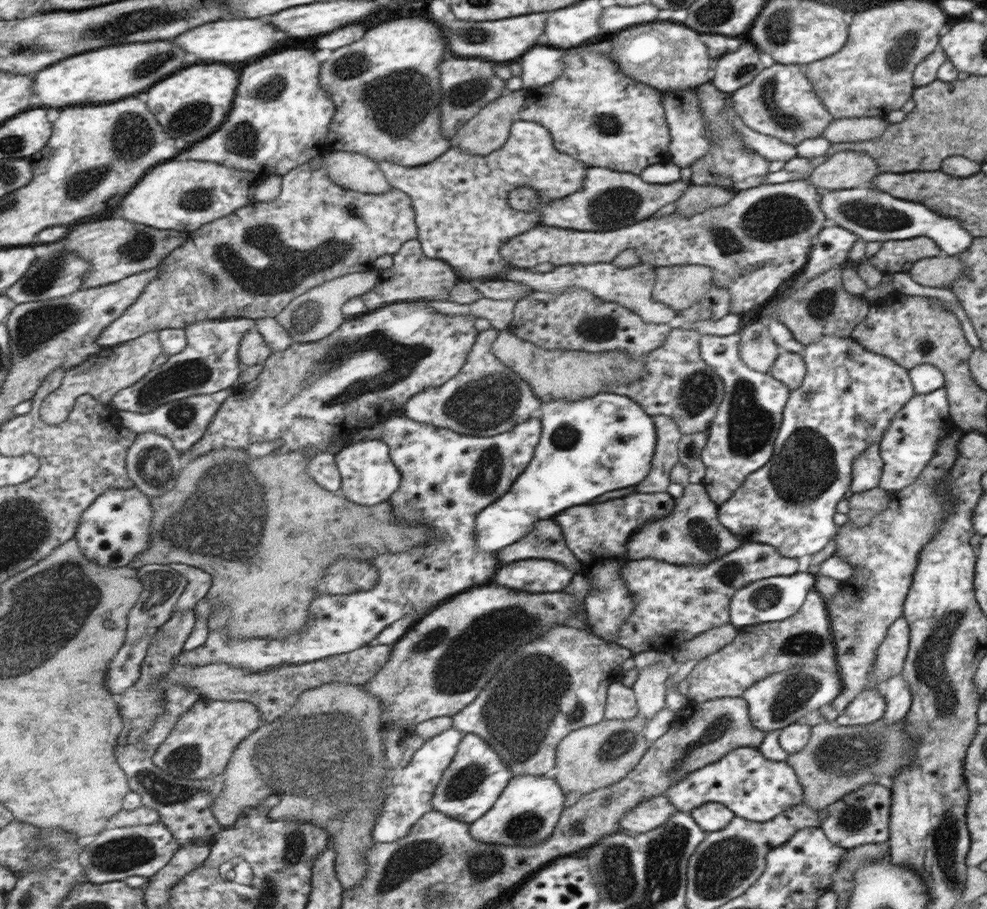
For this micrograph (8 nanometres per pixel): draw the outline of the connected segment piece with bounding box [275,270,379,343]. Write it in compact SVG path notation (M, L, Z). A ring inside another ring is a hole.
M377 271L356 272L352 275L336 278L322 286L312 288L302 296L296 296L290 306L284 308L276 320L290 331L296 343L313 343L334 334L350 317L345 314L345 304L354 297L362 297L377 283Z

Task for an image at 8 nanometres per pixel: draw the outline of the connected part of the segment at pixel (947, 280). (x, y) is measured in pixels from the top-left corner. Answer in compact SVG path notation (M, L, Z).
M938 255L917 260L908 272L914 282L930 288L949 288L951 282L962 276L964 265L957 255Z

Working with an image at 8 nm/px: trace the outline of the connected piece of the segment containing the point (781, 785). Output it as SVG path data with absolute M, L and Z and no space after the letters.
M740 747L727 752L722 759L675 782L664 794L678 811L690 814L704 803L727 805L735 816L752 822L772 820L803 802L802 780L786 761L768 759L757 748Z

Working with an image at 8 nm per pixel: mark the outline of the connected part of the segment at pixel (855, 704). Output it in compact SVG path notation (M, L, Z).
M883 689L864 690L853 697L848 706L835 720L836 724L847 726L864 726L872 724L883 718L887 704L883 695Z

